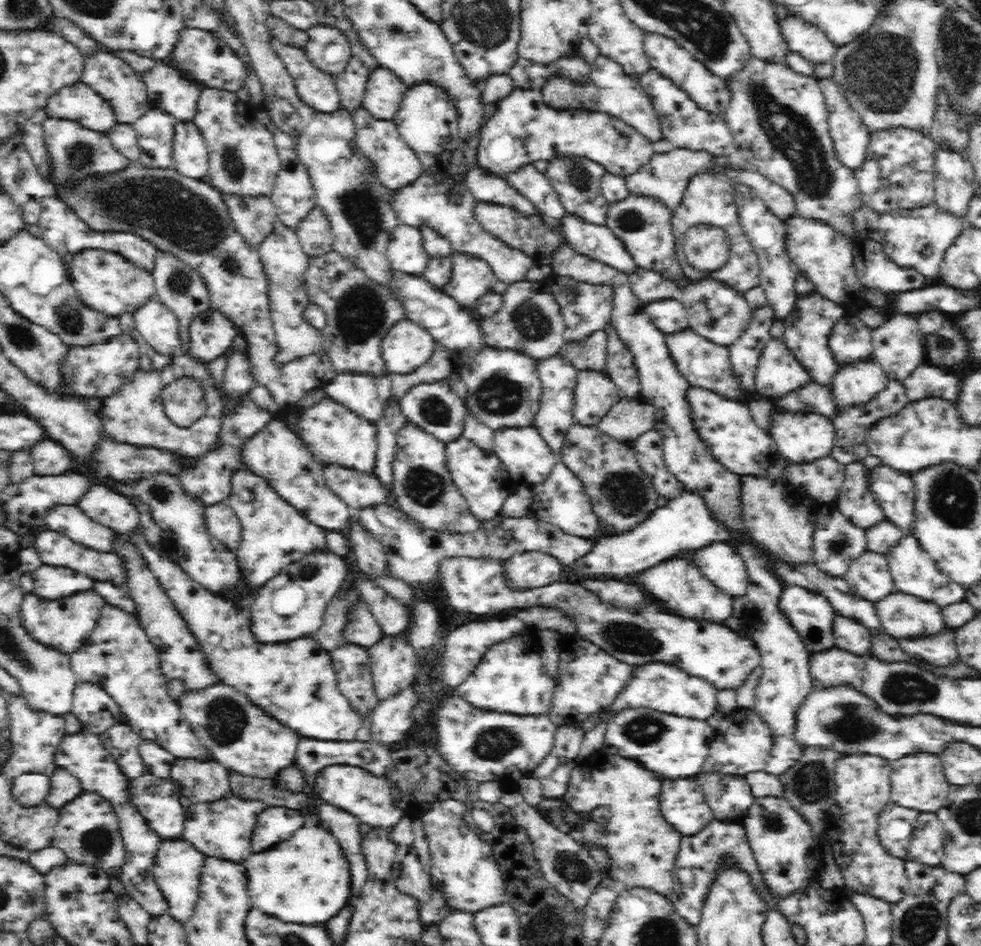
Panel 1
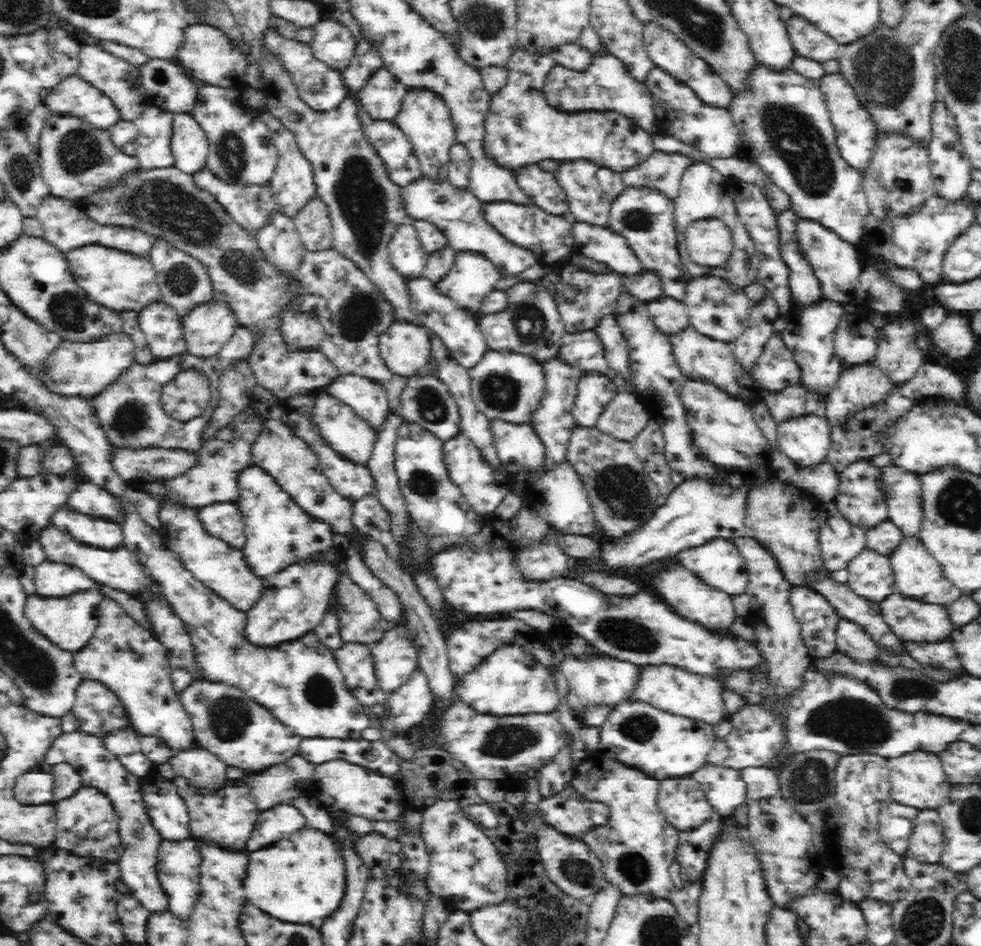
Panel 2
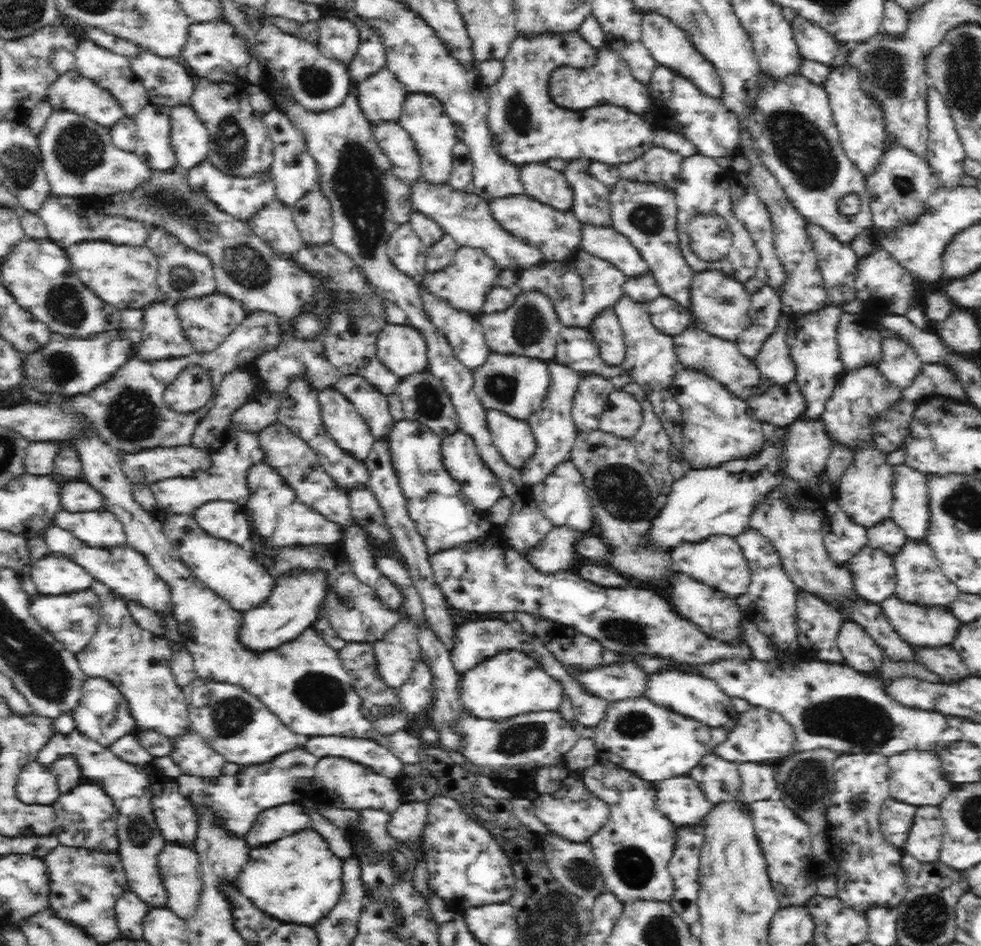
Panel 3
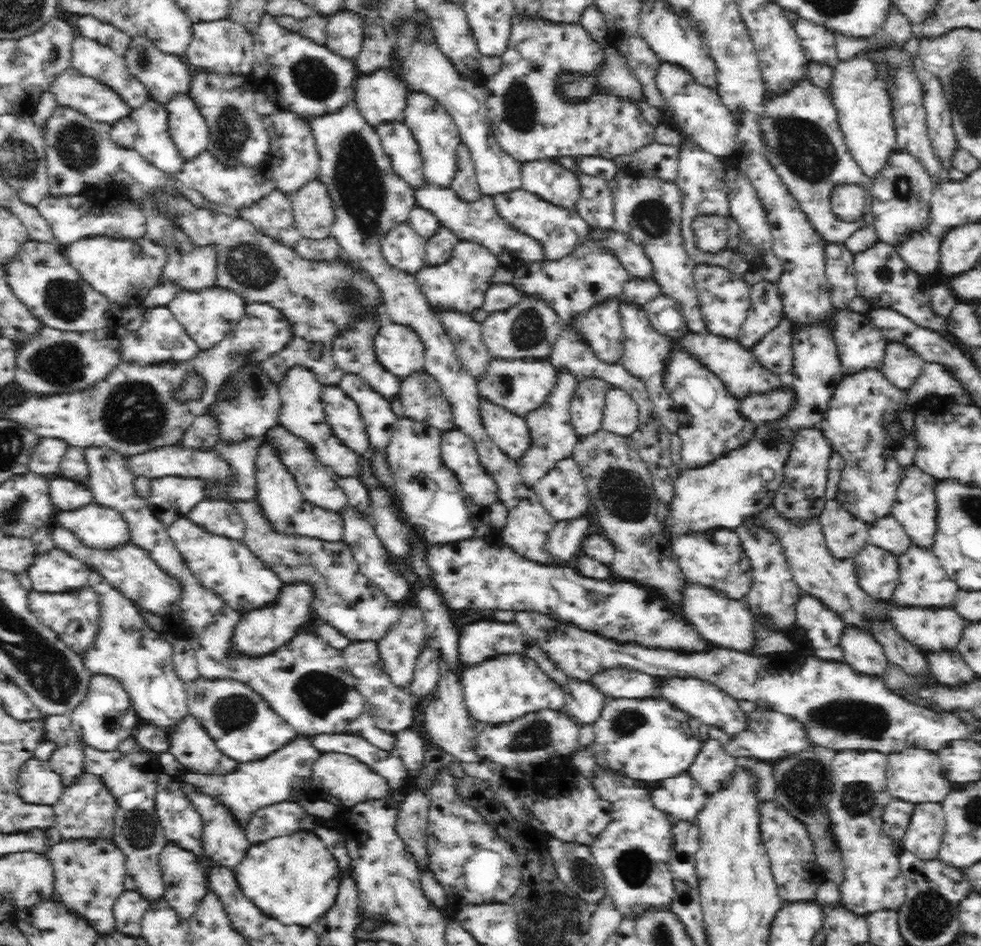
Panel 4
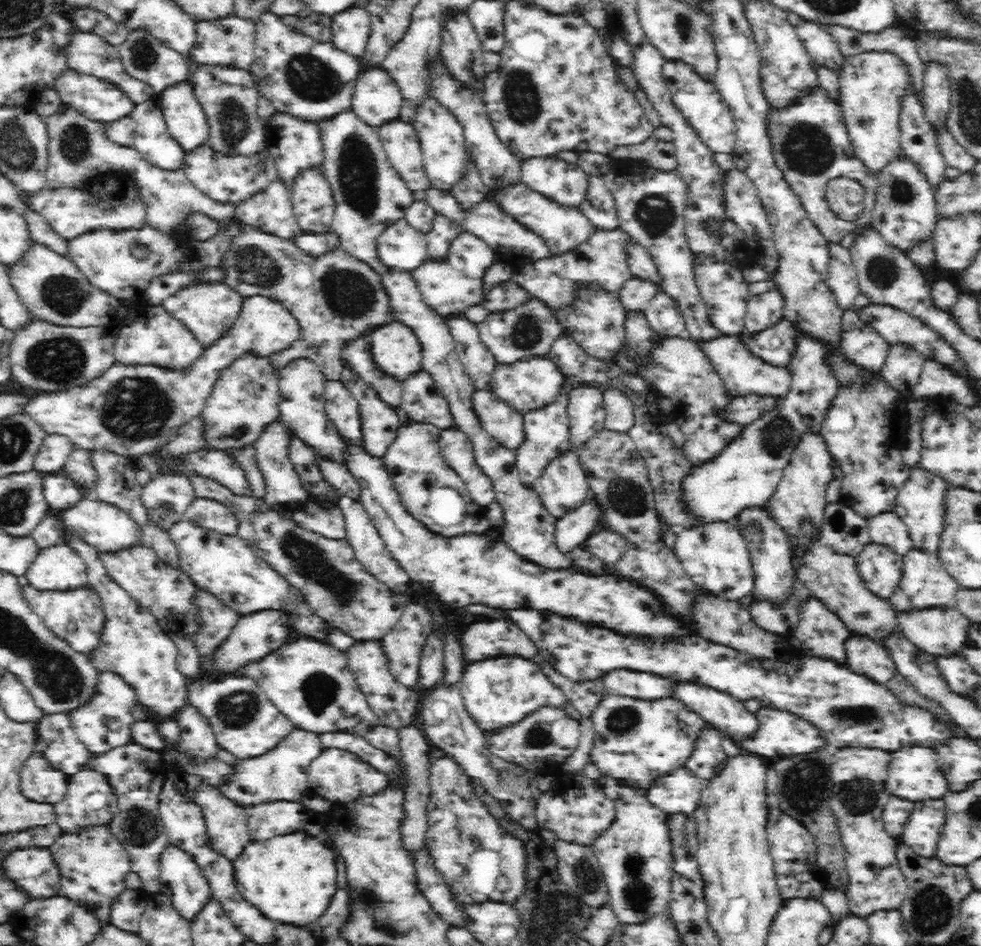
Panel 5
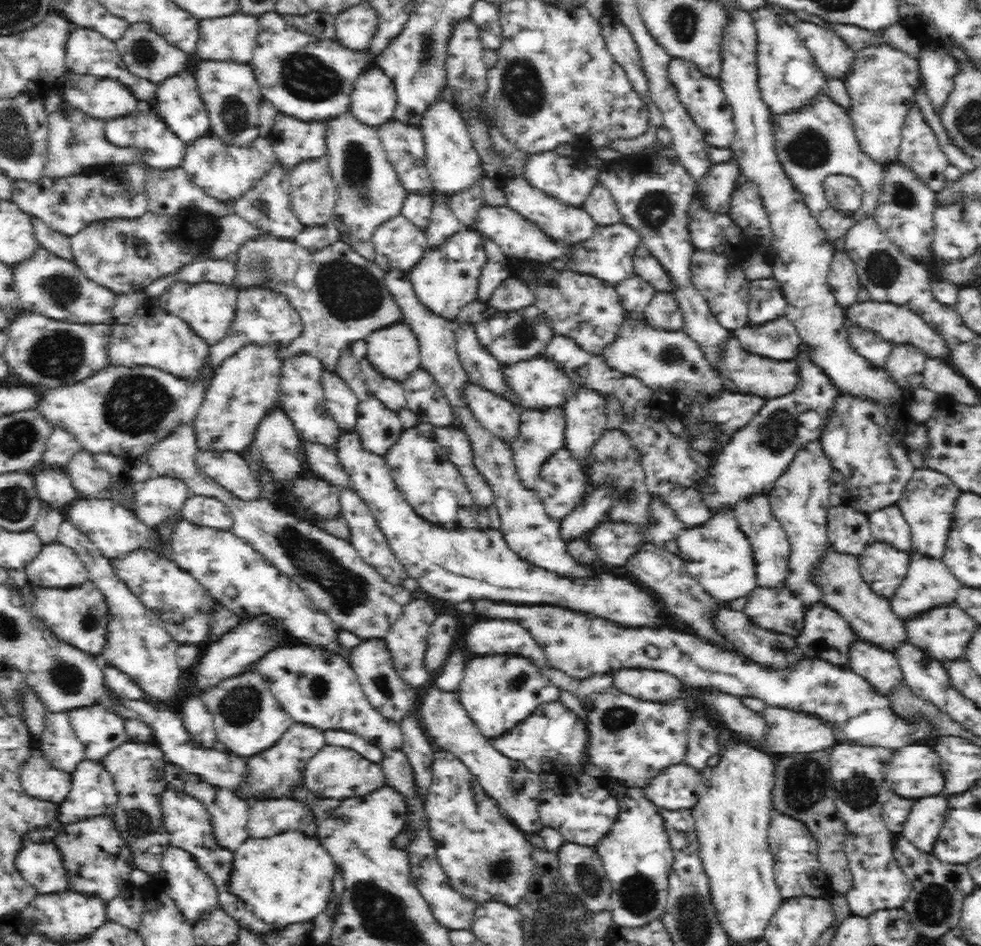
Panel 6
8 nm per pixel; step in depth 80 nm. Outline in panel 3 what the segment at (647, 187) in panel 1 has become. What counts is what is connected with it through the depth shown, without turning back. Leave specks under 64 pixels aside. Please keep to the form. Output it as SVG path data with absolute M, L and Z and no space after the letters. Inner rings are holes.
M651 146L645 150L638 158L628 162L621 162L615 168L619 171L619 176L625 180L635 180L635 182L656 182L674 190L678 176L681 172L681 160L683 156L676 151L663 146Z

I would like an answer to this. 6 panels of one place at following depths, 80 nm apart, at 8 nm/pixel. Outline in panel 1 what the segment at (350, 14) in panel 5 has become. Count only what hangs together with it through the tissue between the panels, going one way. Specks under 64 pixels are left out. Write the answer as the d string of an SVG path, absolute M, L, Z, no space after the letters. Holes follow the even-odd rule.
M318 23L307 34L309 42L305 50L308 59L329 74L338 76L344 72L352 57L351 45L344 31Z

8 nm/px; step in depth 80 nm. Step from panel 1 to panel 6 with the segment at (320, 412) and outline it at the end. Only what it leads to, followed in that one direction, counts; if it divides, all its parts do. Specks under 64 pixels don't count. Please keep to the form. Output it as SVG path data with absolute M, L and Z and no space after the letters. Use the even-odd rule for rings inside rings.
M324 366L321 385L328 412L338 423L339 429L354 431L359 401L356 393L334 370Z

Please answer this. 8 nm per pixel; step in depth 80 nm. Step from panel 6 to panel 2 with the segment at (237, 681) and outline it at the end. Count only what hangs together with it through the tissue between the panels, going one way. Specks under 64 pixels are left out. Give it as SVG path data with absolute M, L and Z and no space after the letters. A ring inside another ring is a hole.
M196 678L180 691L180 702L189 714L197 742L218 755L226 766L247 772L261 771L298 753L302 744L300 736L238 687ZM198 696L206 696L206 700Z

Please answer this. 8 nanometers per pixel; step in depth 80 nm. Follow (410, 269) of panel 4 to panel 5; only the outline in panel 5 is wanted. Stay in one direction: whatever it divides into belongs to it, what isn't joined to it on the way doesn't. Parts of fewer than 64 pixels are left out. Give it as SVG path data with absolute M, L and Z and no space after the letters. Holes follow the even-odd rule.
M405 217L388 225L376 237L377 258L389 270L400 269L411 273L427 256L427 238L416 230Z

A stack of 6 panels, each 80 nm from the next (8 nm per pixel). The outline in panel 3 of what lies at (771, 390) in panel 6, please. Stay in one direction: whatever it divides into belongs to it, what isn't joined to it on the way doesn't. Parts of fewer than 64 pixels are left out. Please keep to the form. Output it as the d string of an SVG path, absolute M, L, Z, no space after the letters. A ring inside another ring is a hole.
M692 325L682 334L672 337L672 340L679 362L688 365L688 367L696 367L696 369L706 371L708 375L712 375L714 379L722 383L728 392L744 401L749 396L756 395L774 385L772 379L762 375L752 358L740 353L735 341L712 336L710 333Z

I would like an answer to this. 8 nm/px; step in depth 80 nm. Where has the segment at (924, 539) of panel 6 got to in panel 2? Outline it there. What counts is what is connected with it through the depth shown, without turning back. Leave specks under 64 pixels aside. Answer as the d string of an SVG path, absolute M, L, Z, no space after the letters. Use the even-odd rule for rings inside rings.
M894 464L882 469L884 490L887 490L888 495L889 521L900 529L905 537L919 538L925 518L920 474Z

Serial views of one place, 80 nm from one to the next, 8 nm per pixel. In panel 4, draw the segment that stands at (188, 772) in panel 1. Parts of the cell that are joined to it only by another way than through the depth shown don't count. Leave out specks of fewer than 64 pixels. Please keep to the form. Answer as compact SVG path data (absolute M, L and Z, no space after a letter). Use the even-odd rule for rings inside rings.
M188 712L175 724L172 733L168 734L169 749L167 752L172 753L176 760L180 762L185 770L192 770L195 773L216 774L218 762L223 755L214 739L208 734L208 729L202 726L200 719Z

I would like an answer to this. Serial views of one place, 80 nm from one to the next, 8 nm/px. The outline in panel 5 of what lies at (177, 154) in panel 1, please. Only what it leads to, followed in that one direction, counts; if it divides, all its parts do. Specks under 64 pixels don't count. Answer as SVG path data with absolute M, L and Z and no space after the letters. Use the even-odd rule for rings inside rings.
M191 80L172 83L156 99L162 107L168 132L185 151L207 142L208 117L195 96Z

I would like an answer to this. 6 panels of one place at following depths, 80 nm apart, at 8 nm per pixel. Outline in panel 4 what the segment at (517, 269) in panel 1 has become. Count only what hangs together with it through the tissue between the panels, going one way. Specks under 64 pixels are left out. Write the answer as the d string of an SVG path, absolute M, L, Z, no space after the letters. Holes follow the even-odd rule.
M428 185L415 190L416 204L436 215L440 223L448 225L459 239L468 239L480 243L495 254L502 266L520 259L523 262L539 261L545 258L542 242L532 238L524 231L516 229L507 218L500 215L492 195L482 195L476 202L464 202L450 188Z

